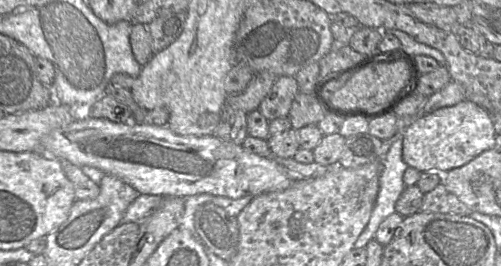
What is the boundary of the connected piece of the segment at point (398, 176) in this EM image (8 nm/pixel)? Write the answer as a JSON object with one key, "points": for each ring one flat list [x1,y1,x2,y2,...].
{"points":[[398,138,389,147,382,159,382,172,379,178,379,191,370,219,357,238,354,248,365,248,374,239,380,223,395,213,395,205,405,189,403,175,409,167,402,158,403,140]]}

